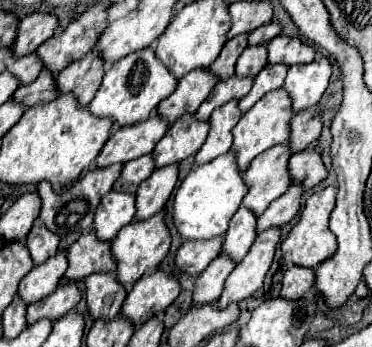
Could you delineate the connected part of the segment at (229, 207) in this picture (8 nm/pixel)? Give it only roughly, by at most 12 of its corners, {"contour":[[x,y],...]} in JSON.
{"contour":[[232,152],[192,168],[174,196],[184,240],[224,236],[248,188]]}

